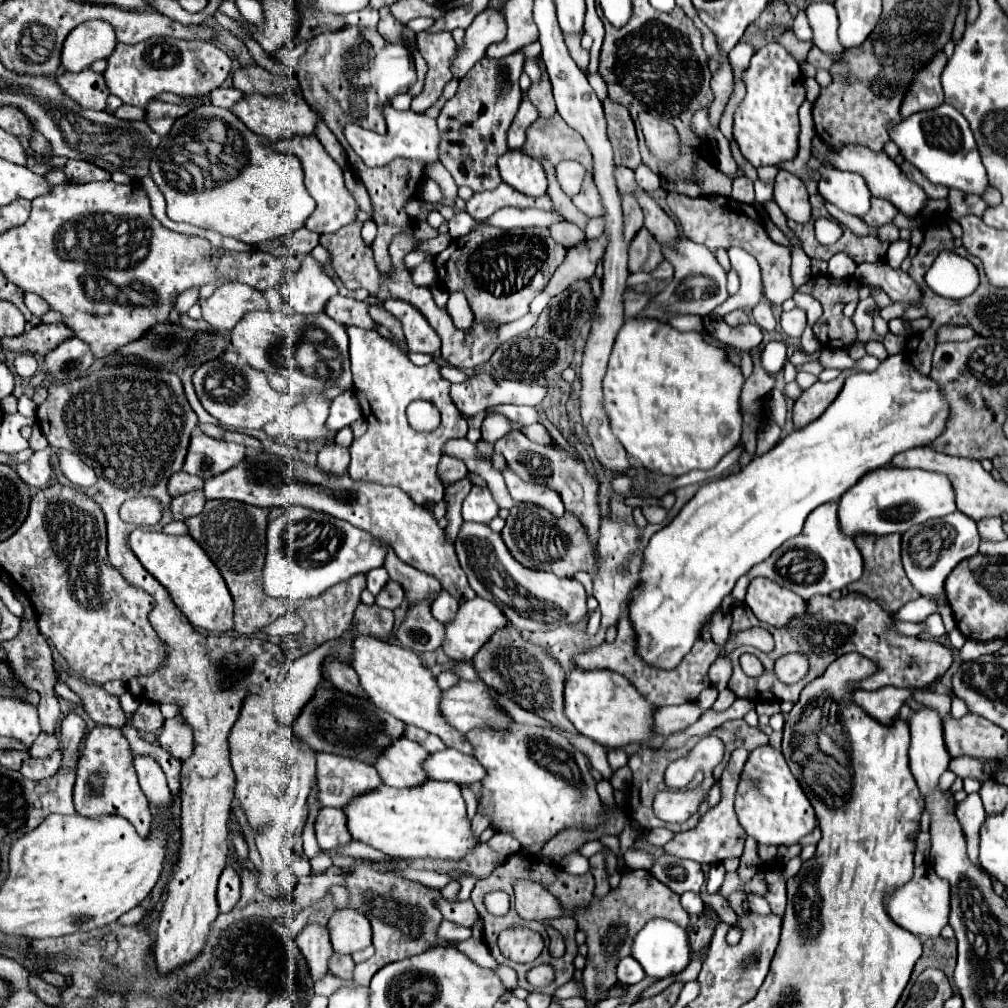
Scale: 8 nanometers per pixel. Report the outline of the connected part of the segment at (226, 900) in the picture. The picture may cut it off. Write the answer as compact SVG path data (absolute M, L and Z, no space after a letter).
M224 868L218 882L218 908L220 912L230 912L240 900L240 876L234 868Z

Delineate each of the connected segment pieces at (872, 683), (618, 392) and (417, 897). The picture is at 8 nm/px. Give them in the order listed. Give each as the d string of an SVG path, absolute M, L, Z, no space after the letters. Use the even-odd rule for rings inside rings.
M850 592L846 598L838 598L832 600L830 596L814 596L808 602L808 610L802 618L796 618L790 622L788 628L766 628L772 638L774 638L774 650L770 654L764 654L752 646L740 646L738 650L732 652L732 664L734 664L734 674L728 682L728 688L738 696L738 698L746 698L752 702L780 702L780 700L788 700L788 702L796 702L800 690L812 682L814 678L822 676L824 670L828 668L830 662L834 662L838 656L846 654L846 652L858 652L866 658L870 658L872 662L876 662L878 672L872 674L870 678L856 682L854 688L862 688L862 690L878 690L882 686L898 686L898 688L910 688L910 686L918 686L924 688L930 682L934 682L940 674L944 674L950 664L954 662L952 658L952 648L940 644L938 640L924 640L924 638L914 638L914 636L904 636L898 634L894 630L892 618L890 614L886 614L886 610L882 610L874 600L866 598L864 594L854 594ZM750 652L754 656L758 656L758 660L764 664L764 674L758 678L750 678L742 672L738 658ZM790 652L802 652L810 658L810 670L806 674L806 678L802 678L800 682L786 686L782 684L774 672L772 672L772 664L776 658L790 654Z
M646 318L628 320L618 332L602 384L604 404L614 434L620 438L626 452L648 472L676 478L690 470L710 470L724 454L740 444L740 392L744 374L730 362L722 348L706 344L698 332L678 332L672 326Z
M354 864L350 868L350 874L346 878L346 888L350 892L352 906L358 908L372 922L374 948L376 948L376 954L370 960L356 964L354 970L356 984L368 986L372 976L382 966L390 962L398 962L402 958L410 958L414 954L422 954L422 950L426 950L432 944L448 946L448 942L436 938L436 930L442 922L442 914L434 904L434 896L440 896L440 890L432 890L418 882L404 880L392 872L382 874L360 864Z

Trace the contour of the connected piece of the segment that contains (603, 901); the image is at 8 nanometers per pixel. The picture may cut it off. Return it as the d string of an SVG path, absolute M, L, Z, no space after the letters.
M624 870L620 888L610 890L604 898L592 898L590 908L576 916L580 930L588 932L588 938L586 938L588 958L586 958L586 968L582 976L582 984L586 990L584 1000L588 1006L594 1006L596 1002L608 998L610 988L618 984L614 966L618 966L618 962L624 956L630 956L632 942L638 930L642 930L642 926L646 926L650 918L670 918L670 922L682 928L686 928L688 924L688 914L680 906L680 896L674 894L662 882L658 882L646 870Z

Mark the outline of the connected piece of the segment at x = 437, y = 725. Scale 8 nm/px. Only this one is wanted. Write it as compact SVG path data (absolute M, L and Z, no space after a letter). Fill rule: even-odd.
M358 636L354 640L354 654L352 654L352 668L360 676L360 684L366 690L368 698L388 714L394 714L394 718L402 720L404 724L418 726L430 734L440 736L440 740L448 748L456 748L464 754L472 756L470 742L462 732L458 732L454 726L450 726L442 712L440 712L440 700L442 690L436 682L436 676L422 664L420 656L412 650L406 650L396 644L388 644L370 636Z

